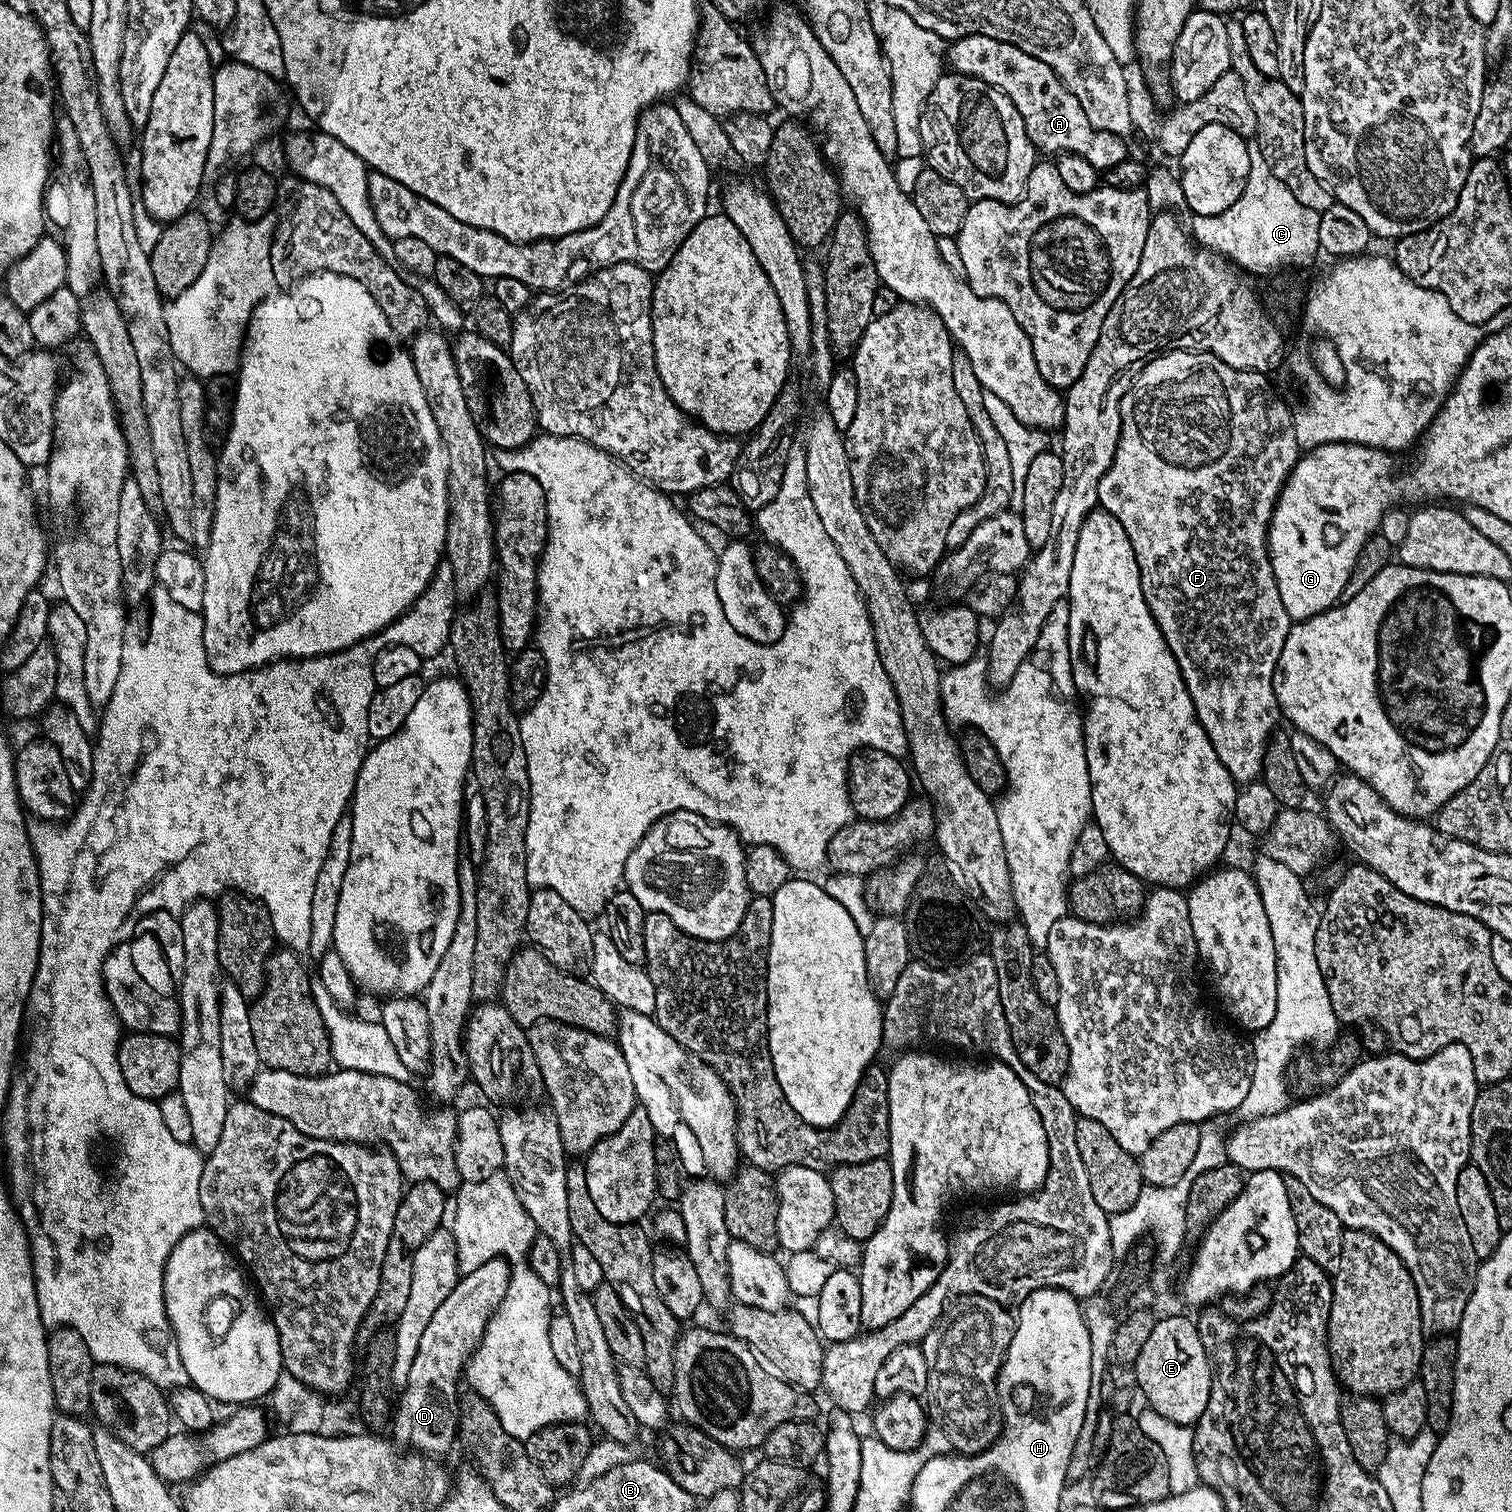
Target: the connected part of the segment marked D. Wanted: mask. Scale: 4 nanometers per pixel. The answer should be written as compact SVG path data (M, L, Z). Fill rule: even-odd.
M497 1258L486 1262L473 1272L466 1272L456 1281L454 1290L446 1294L446 1299L442 1301L442 1306L434 1310L434 1315L430 1317L430 1323L426 1325L426 1330L422 1330L422 1338L418 1342L418 1354L410 1362L410 1378L402 1386L401 1394L398 1396L398 1403L390 1416L390 1436L397 1445L411 1450L416 1454L423 1454L425 1457L440 1456L443 1452L448 1452L458 1440L458 1391L456 1383L461 1383L462 1373L465 1371L468 1359L472 1357L472 1352L480 1344L480 1339L484 1336L484 1331L488 1325L488 1320L499 1310L506 1298L508 1289L509 1264L504 1258Z

